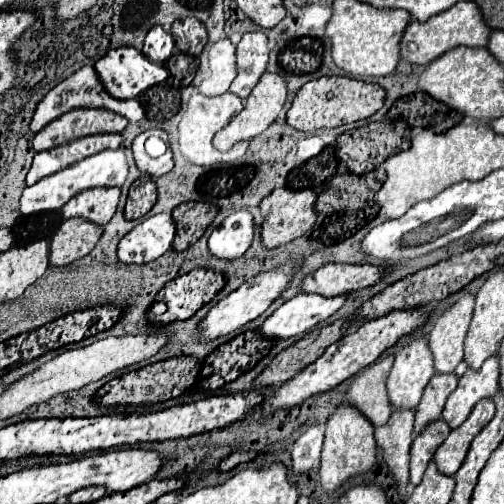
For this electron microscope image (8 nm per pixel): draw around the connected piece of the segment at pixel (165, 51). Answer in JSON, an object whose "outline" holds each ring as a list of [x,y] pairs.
{"outline":[[[153,26],[147,36],[145,36],[145,42],[143,42],[143,54],[157,62],[157,64],[163,64],[171,52],[173,52],[173,36],[169,32],[165,32],[161,26]]]}

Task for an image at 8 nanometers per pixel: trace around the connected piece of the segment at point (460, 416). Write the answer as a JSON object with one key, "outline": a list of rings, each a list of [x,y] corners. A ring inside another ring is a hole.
{"outline":[[[491,356],[485,360],[481,370],[467,370],[459,380],[457,390],[449,396],[441,420],[449,424],[449,428],[457,428],[463,424],[473,410],[473,406],[483,398],[493,398],[499,388],[499,358]]]}

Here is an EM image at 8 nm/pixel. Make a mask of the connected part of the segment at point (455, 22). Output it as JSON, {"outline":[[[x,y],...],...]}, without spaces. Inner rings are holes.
{"outline":[[[457,2],[453,8],[433,16],[433,20],[427,20],[427,22],[415,22],[413,20],[407,26],[403,40],[401,40],[401,58],[409,60],[413,64],[419,64],[419,66],[427,66],[451,48],[487,46],[489,32],[493,32],[493,30],[485,24],[481,8],[475,2]]]}

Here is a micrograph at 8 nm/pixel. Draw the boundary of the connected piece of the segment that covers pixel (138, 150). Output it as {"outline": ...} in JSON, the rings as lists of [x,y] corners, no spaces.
{"outline":[[[153,130],[143,132],[143,134],[139,134],[139,136],[135,138],[135,142],[133,142],[133,156],[135,156],[137,168],[139,168],[143,174],[149,174],[149,176],[157,178],[157,176],[167,174],[167,172],[173,168],[173,158],[171,158],[171,148],[167,148],[167,152],[165,152],[163,156],[159,156],[159,158],[151,158],[151,156],[145,152],[143,144],[145,144],[145,140],[147,140],[151,134],[153,134]]]}

